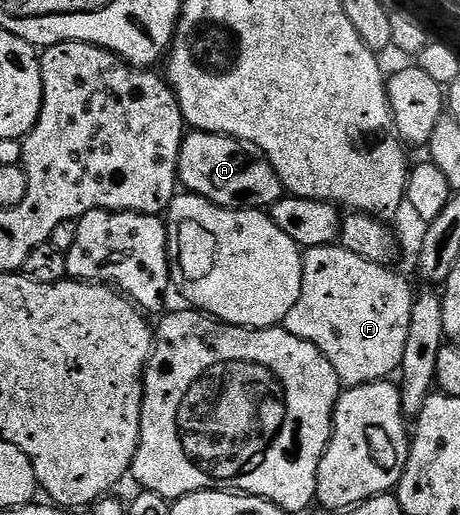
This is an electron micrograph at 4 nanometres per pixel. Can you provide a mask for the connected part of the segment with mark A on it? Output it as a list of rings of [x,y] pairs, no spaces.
[[[190,132],[183,137],[180,148],[180,160],[178,161],[179,183],[189,193],[199,194],[207,198],[212,204],[222,206],[226,210],[260,210],[275,206],[284,197],[282,181],[270,166],[266,155],[256,144],[242,142],[238,138],[230,138],[227,134],[203,134]]]

